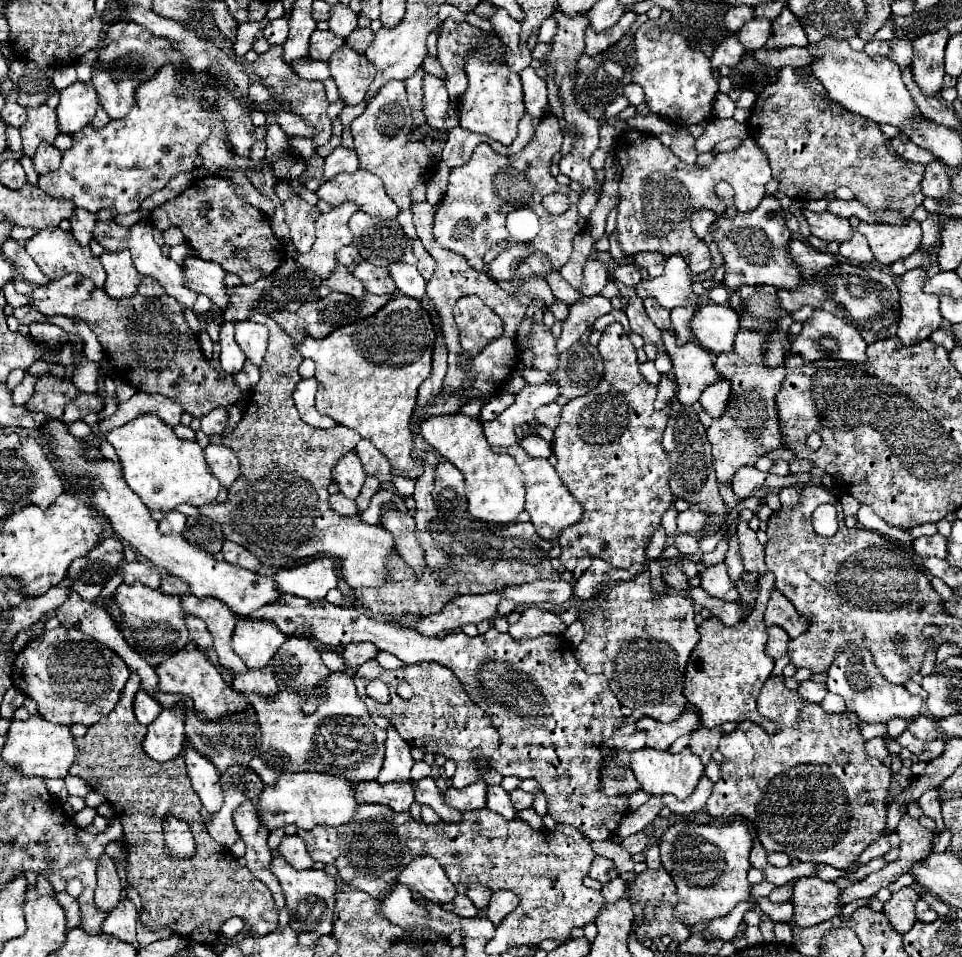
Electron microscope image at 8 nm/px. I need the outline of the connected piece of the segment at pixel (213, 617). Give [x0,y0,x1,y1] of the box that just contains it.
[181,593,247,675]

